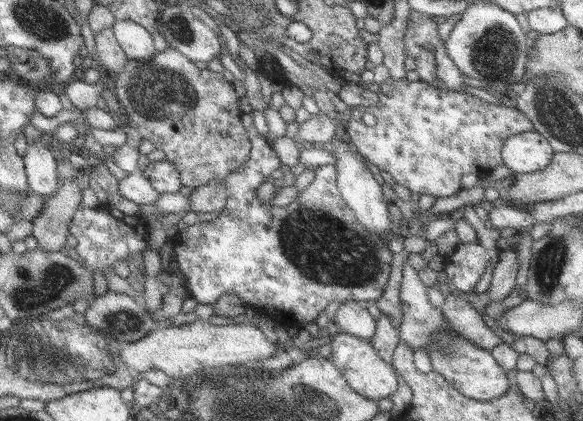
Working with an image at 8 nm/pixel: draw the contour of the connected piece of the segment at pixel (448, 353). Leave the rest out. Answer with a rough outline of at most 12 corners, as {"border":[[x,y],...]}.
{"border":[[404,271],[402,341],[429,348],[435,372],[465,397],[493,401],[511,379],[467,342]]}

